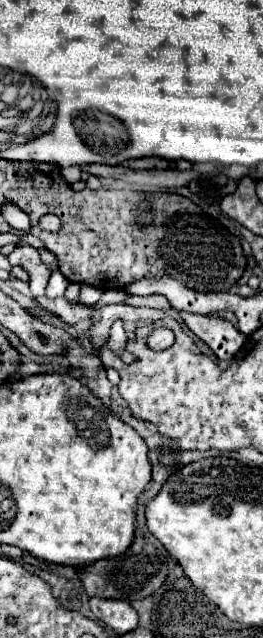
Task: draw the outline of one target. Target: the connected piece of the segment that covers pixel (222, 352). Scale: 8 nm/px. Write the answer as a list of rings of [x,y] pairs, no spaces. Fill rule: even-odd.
[[[182,313],[184,323],[188,329],[200,337],[218,359],[230,361],[240,347],[246,343],[246,335],[240,333],[230,321],[220,319],[220,317],[204,317],[204,315],[192,315],[192,313]]]

